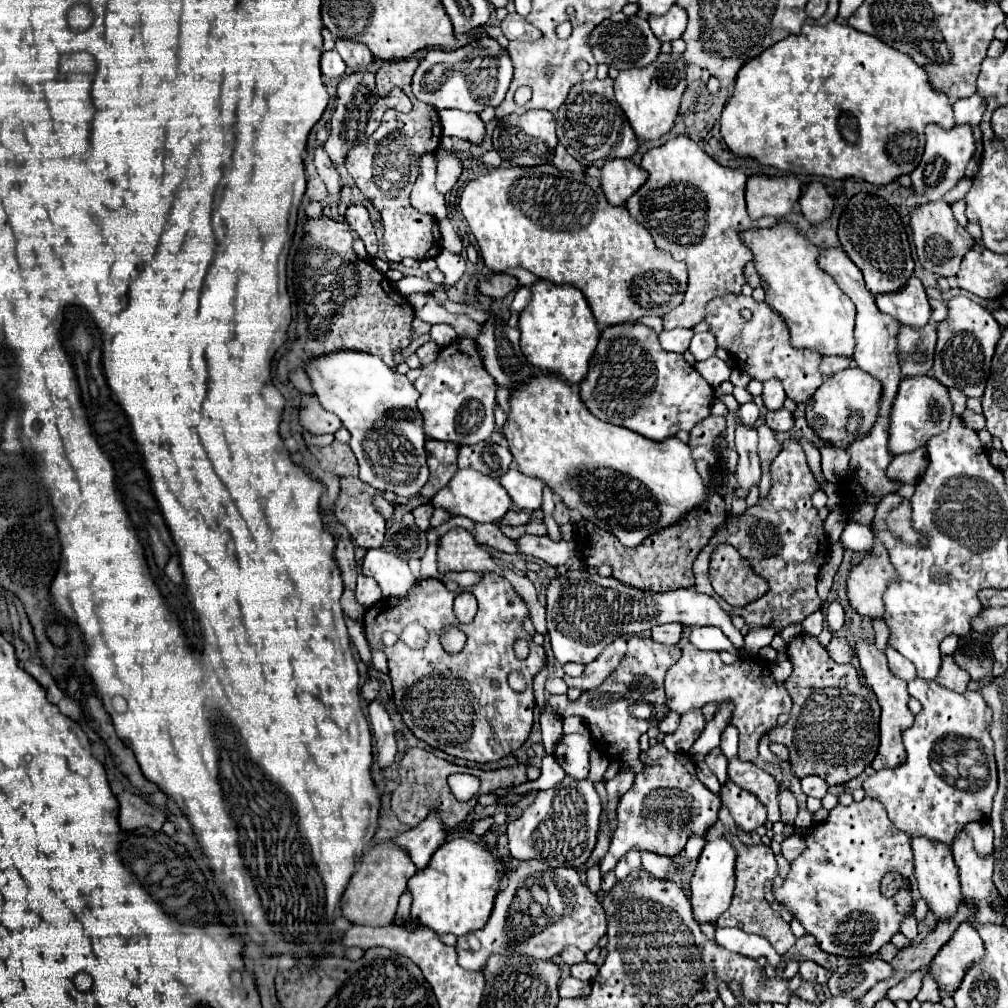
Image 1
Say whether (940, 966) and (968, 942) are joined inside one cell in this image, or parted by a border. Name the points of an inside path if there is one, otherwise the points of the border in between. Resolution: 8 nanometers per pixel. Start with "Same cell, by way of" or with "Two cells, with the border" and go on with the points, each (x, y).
Same cell, by way of (953, 953)

